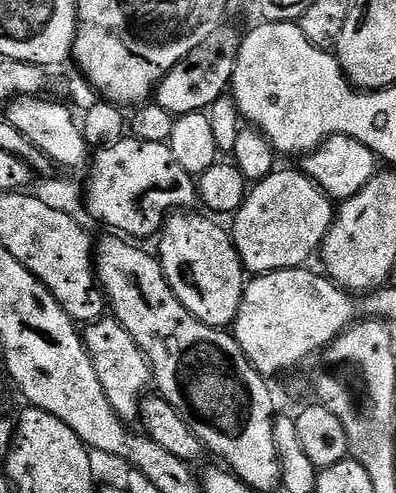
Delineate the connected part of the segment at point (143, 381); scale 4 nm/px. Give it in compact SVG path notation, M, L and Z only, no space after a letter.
M102 317L97 322L88 324L83 331L83 342L89 364L93 367L99 385L103 387L103 393L107 393L107 401L112 405L113 411L123 421L136 420L146 394L144 391L151 387L151 372L145 355L112 317Z

